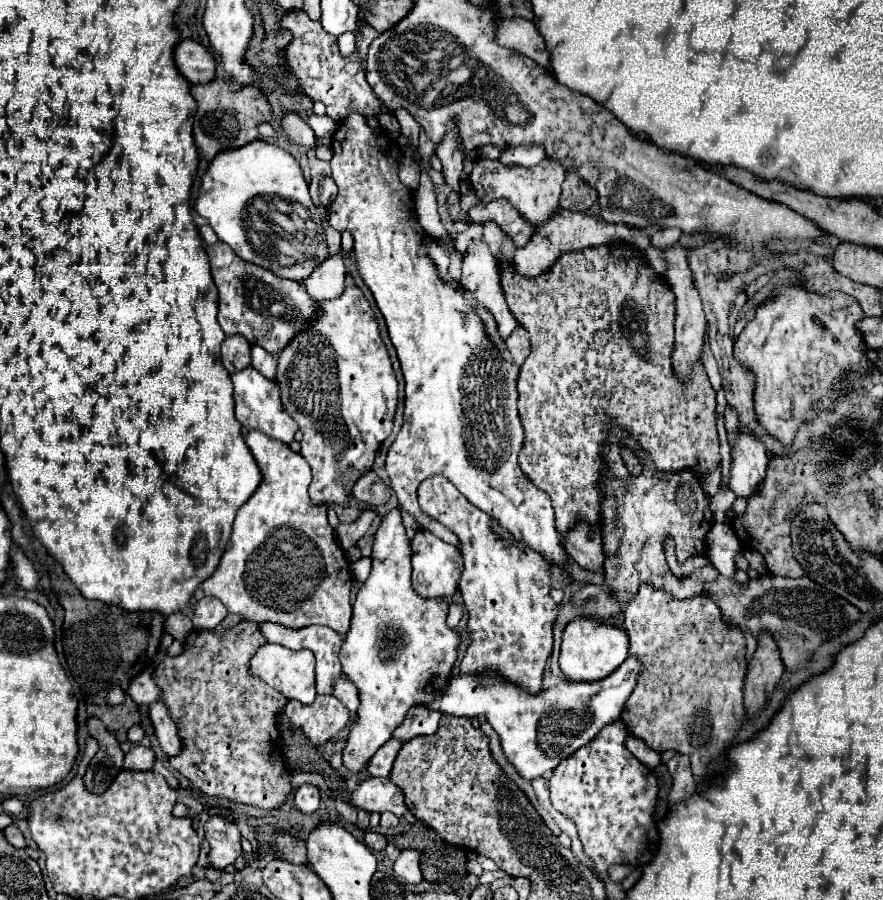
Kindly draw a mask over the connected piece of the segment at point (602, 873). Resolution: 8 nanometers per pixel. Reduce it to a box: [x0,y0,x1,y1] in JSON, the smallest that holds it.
[548,719,660,877]

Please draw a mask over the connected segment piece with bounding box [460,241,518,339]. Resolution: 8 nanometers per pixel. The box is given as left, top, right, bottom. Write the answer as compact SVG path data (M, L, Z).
M474 241L464 253L460 283L466 291L474 295L474 299L486 311L494 315L494 321L498 325L498 333L502 339L506 339L518 327L518 321L504 299L496 261L484 241Z

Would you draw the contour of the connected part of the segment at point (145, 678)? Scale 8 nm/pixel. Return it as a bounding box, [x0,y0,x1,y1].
[126,669,160,705]

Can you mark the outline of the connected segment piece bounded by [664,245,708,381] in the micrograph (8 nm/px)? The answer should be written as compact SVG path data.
M674 245L670 249L664 249L664 257L668 259L668 285L672 287L674 295L676 295L676 343L674 343L674 353L672 353L672 367L676 371L676 377L680 381L688 381L690 375L694 373L694 365L702 365L702 349L704 349L704 339L706 339L706 315L702 311L702 303L700 303L700 295L694 289L692 283L692 275L686 263L686 253L680 245Z

